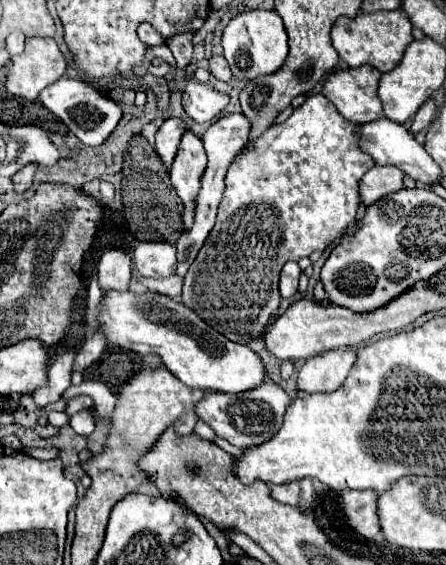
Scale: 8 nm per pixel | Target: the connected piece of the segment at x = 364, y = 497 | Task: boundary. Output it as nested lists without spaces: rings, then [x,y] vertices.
[[[347,490],[341,494],[341,510],[345,524],[363,540],[373,542],[379,534],[377,522],[377,492],[373,490]]]

